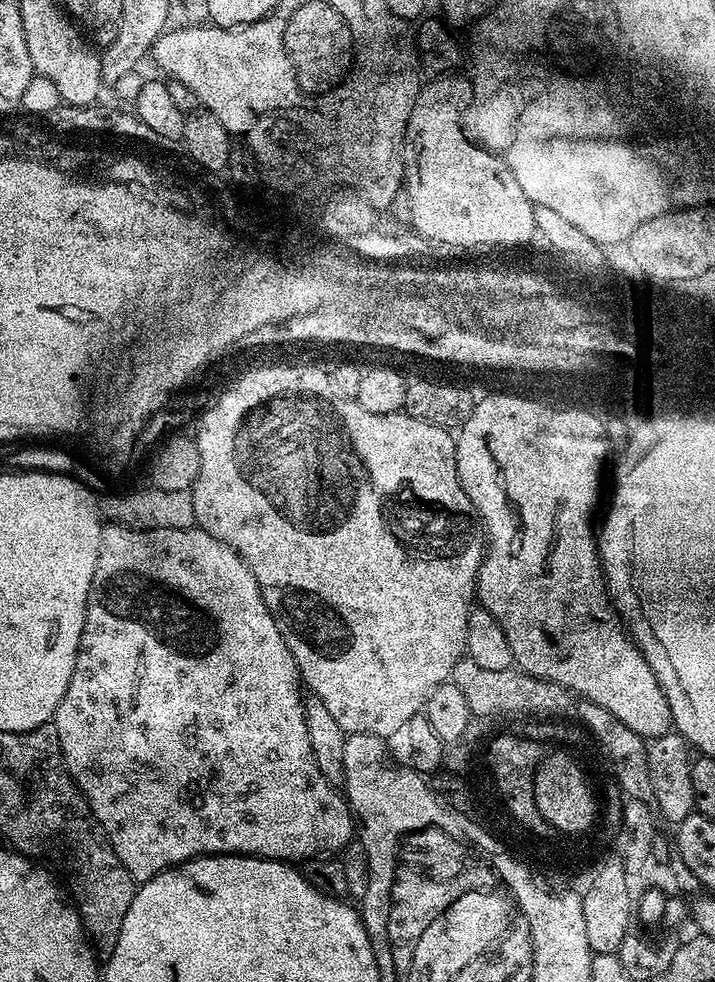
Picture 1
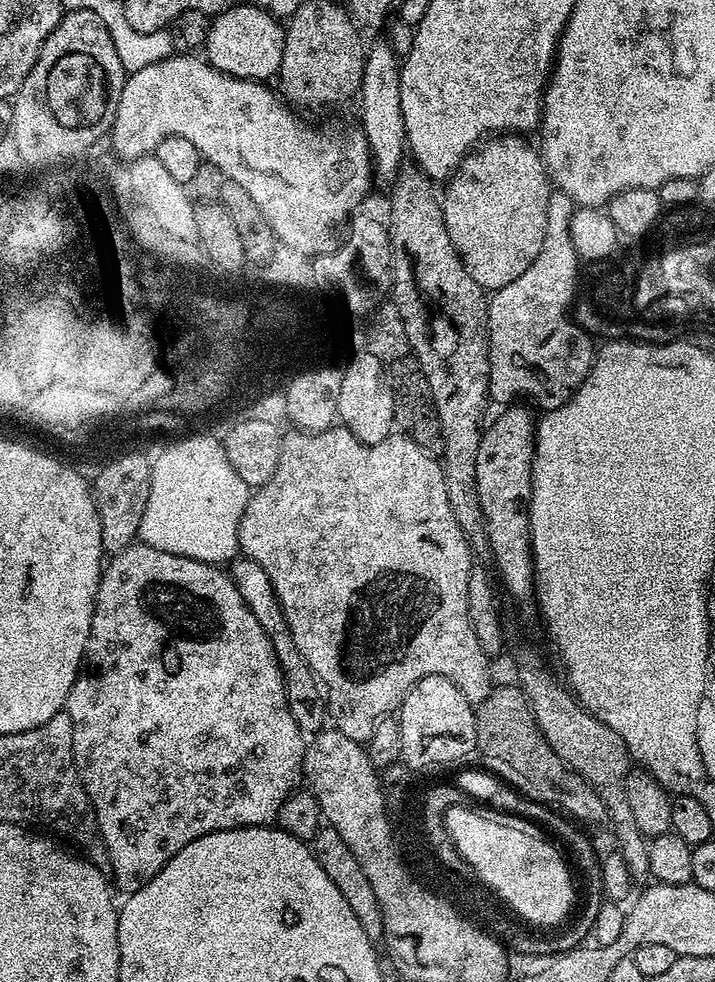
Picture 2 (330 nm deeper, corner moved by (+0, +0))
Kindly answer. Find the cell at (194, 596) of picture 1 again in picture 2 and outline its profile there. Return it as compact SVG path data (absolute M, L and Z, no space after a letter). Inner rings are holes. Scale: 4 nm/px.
M143 542L132 543L126 550L115 553L103 565L100 573L100 589L96 595L96 605L94 606L94 618L92 619L90 634L88 635L86 667L77 676L74 686L70 690L66 711L70 714L70 722L74 726L72 757L76 763L76 773L80 775L80 780L84 783L84 789L92 803L96 821L102 830L102 838L108 851L110 880L117 893L124 892L123 894L131 894L142 890L142 886L146 886L146 882L150 882L150 878L154 878L154 874L158 874L162 870L162 866L166 866L166 862L170 862L170 858L174 858L174 854L178 854L178 850L182 850L182 846L190 846L190 842L194 842L206 834L217 832L218 830L230 830L231 828L258 828L271 825L275 821L282 802L286 802L289 796L297 791L299 784L296 783L302 780L302 777L305 775L304 750L306 747L306 736L305 733L301 732L298 722L294 722L294 714L290 714L288 695L284 689L284 671L280 669L280 663L274 654L272 643L266 634L266 630L262 630L258 618L254 618L250 606L246 606L246 602L242 598L242 594L238 590L236 583L232 580L231 575L223 567L207 564L194 558L179 556L178 554L170 554L166 550L158 550L154 546Z

